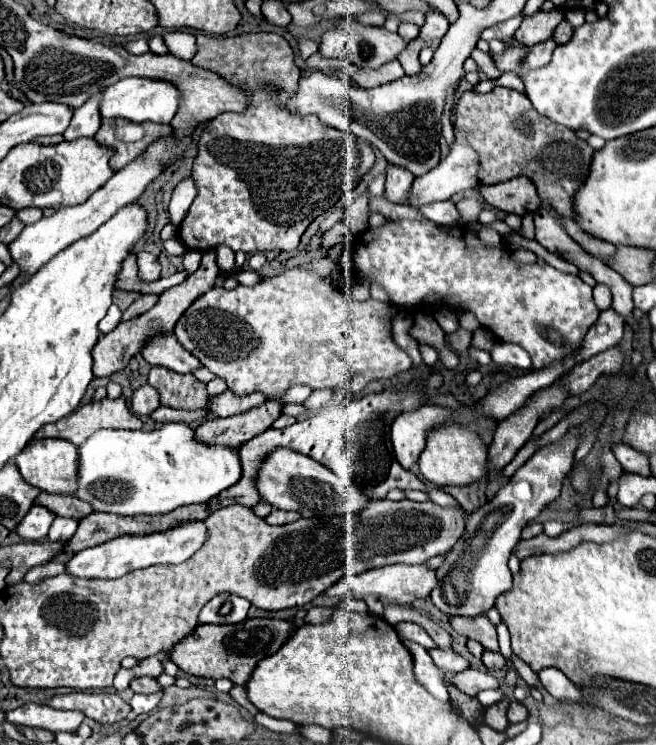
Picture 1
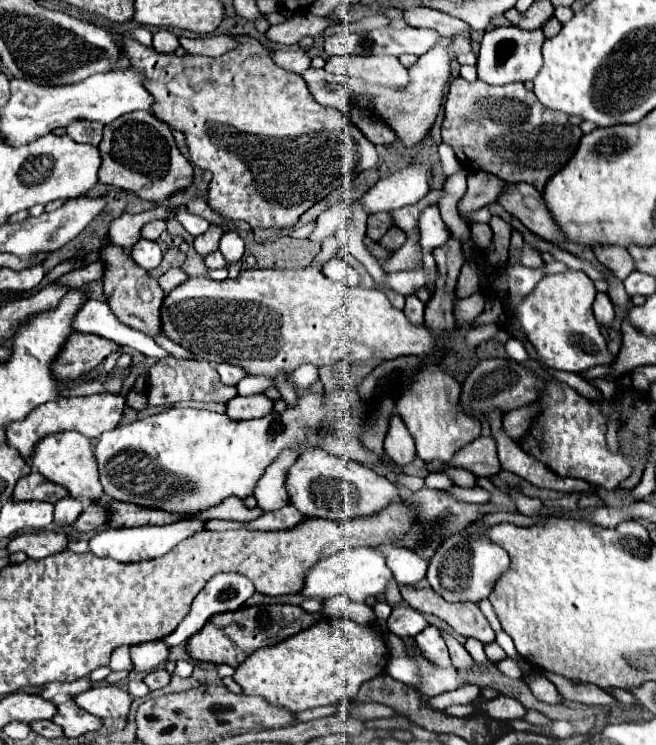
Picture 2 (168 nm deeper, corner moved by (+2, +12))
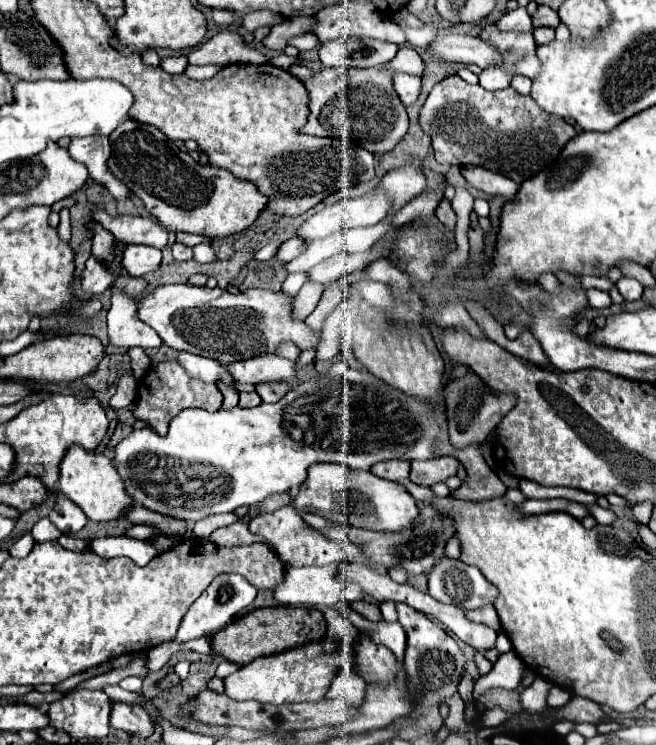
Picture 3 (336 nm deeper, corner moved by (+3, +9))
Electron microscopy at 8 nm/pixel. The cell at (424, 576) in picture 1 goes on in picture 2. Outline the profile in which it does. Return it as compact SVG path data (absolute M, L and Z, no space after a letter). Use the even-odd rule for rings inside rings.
M357 546L357 548L341 550L333 556L321 558L313 568L305 572L303 588L299 594L303 598L319 598L319 600L329 600L333 596L347 596L353 602L365 602L365 598L369 596L383 594L391 578L393 574L379 552L375 552L373 548Z

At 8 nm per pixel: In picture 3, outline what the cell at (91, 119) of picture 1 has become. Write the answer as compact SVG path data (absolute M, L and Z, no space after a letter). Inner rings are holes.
M106 135L72 139L68 151L70 151L72 159L76 159L88 167L88 173L92 179L106 185L106 189L114 195L116 201L132 199L130 191L118 179L114 179L106 167L106 159L110 157L110 141Z

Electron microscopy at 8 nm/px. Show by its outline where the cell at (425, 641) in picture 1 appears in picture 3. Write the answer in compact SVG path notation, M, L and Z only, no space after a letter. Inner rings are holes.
M344 609L342 613L352 621L352 625L354 625L358 631L370 635L374 643L386 645L398 659L404 657L404 649L406 649L406 631L404 631L404 627L400 627L398 621L396 621L396 623L388 623L388 621L372 623L372 621L360 617L360 615L358 615L356 611L352 611L352 609Z

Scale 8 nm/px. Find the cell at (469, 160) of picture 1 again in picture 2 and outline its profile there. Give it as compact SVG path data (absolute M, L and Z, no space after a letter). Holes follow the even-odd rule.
M411 164L387 178L375 182L361 198L359 204L367 214L393 212L401 206L417 204L427 192L431 182L431 164Z

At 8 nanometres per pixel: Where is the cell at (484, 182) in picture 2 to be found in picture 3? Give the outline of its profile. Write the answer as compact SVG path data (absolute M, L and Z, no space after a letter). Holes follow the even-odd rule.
M442 201L442 203L438 205L436 215L438 215L440 223L442 223L446 229L454 231L454 227L456 227L456 213L454 213L454 211L452 211L452 207L448 205L448 201Z

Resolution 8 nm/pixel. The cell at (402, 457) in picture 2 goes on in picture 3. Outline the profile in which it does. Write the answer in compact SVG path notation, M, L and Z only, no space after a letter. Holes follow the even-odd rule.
M390 459L390 461L380 461L370 469L374 475L390 481L406 481L408 471L410 471L410 461L404 459Z

